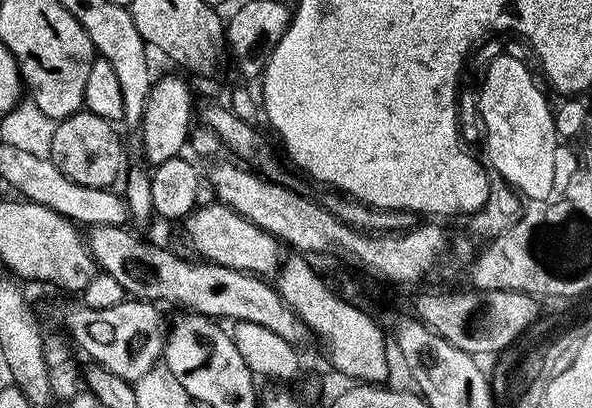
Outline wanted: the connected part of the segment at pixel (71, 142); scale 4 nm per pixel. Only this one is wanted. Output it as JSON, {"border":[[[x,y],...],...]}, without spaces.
{"border":[[[81,109],[68,119],[60,119],[55,124],[52,137],[50,161],[77,185],[114,188],[125,171],[123,163],[123,143],[115,132],[116,124],[105,117],[97,117],[89,110]]]}

